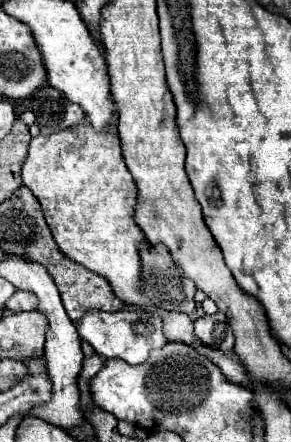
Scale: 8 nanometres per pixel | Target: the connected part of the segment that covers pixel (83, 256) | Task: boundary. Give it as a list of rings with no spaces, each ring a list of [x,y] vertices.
[[[114,110],[112,120],[106,130],[96,132],[86,120],[66,130],[60,130],[52,136],[32,138],[28,158],[22,166],[22,182],[32,190],[32,194],[42,202],[42,212],[52,230],[52,236],[60,248],[60,252],[72,262],[88,268],[94,274],[100,274],[108,280],[112,292],[130,306],[154,308],[150,298],[142,292],[142,262],[140,262],[140,246],[146,242],[142,230],[132,218],[132,210],[136,204],[136,184],[132,174],[128,172],[118,140],[118,112]]]

